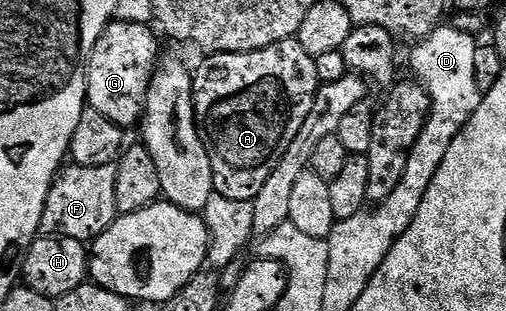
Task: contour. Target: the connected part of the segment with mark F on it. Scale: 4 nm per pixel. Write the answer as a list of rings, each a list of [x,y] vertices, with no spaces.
[[[115,162],[100,166],[76,166],[67,164],[55,175],[55,183],[49,188],[49,196],[45,200],[45,212],[41,216],[40,231],[44,235],[56,238],[72,238],[87,244],[105,233],[115,223],[119,214],[117,208],[117,165]]]

